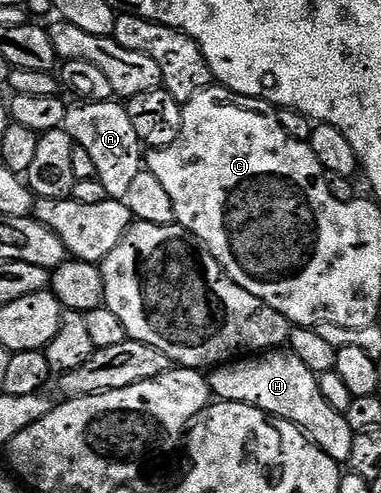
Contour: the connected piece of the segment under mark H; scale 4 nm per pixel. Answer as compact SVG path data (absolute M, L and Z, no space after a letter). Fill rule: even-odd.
M270 350L219 364L208 373L209 391L218 401L230 400L261 408L270 417L294 424L308 439L318 444L326 456L348 461L355 433L345 421L345 413L335 410L319 390L318 373L307 370L294 352Z

